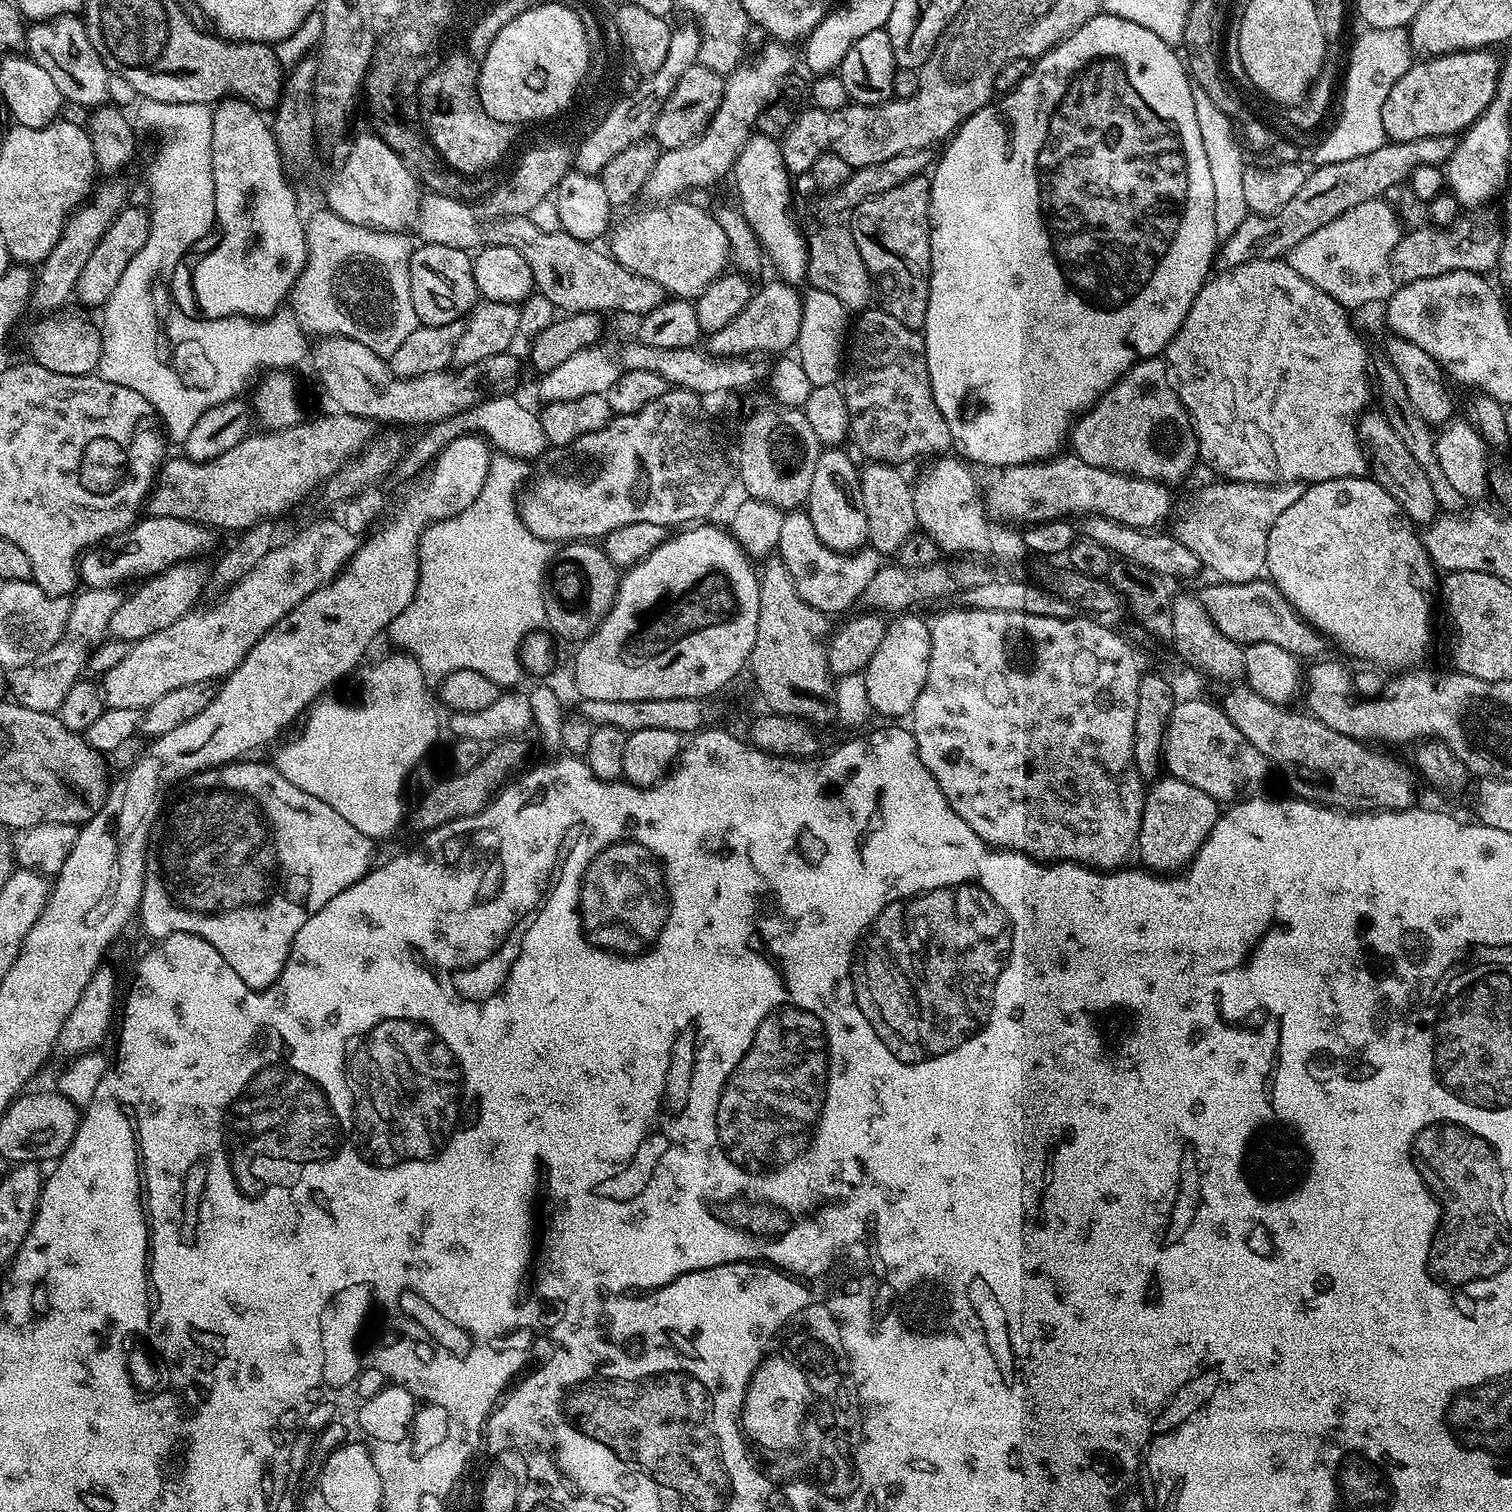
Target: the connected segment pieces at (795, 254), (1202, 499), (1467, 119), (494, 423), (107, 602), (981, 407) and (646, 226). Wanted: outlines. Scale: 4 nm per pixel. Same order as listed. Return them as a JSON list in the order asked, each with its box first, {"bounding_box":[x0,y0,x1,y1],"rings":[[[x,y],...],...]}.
[{"bounding_box":[734,134,808,285],"rings":[[[754,134],[746,142],[746,146],[740,151],[734,165],[734,177],[736,176],[736,190],[740,194],[738,207],[746,218],[746,222],[754,230],[754,234],[760,243],[763,255],[767,263],[776,267],[775,275],[779,279],[793,285],[799,285],[799,280],[803,281],[808,275],[808,242],[806,232],[800,229],[798,221],[792,217],[792,212],[788,207],[794,201],[794,184],[790,179],[788,167],[784,165],[782,150],[779,143],[771,136],[761,136]]]},{"bounding_box":[1174,480,1305,584],"rings":[[[1241,480],[1216,482],[1220,484],[1208,484],[1188,504],[1188,509],[1180,516],[1176,524],[1174,535],[1181,540],[1194,554],[1198,554],[1201,565],[1213,572],[1213,577],[1229,584],[1241,584],[1251,580],[1261,579],[1265,571],[1268,559],[1266,558],[1266,546],[1270,542],[1270,530],[1274,530],[1274,522],[1298,498],[1302,498],[1305,490],[1303,483],[1299,484],[1251,484]]]},{"bounding_box":[1382,50,1500,144],"rings":[[[1465,50],[1462,52],[1446,52],[1443,56],[1421,59],[1421,64],[1413,63],[1398,78],[1387,95],[1382,107],[1382,126],[1389,141],[1401,144],[1414,139],[1431,136],[1454,135],[1463,133],[1482,115],[1491,100],[1496,96],[1500,76],[1500,64],[1492,50]]]},{"bounding_box":[406,396,548,468],"rings":[[[512,396],[489,397],[480,400],[474,407],[456,413],[427,425],[423,432],[409,447],[406,454],[406,461],[410,467],[414,468],[422,464],[427,465],[434,460],[451,441],[458,437],[471,434],[482,435],[501,455],[511,456],[512,459],[534,460],[542,456],[547,451],[548,443],[545,438],[545,431],[542,430],[539,415],[533,412],[520,401]]]},{"bounding_box":[12,588,121,712],"rings":[[[89,588],[77,591],[71,597],[68,609],[68,630],[63,640],[45,652],[40,652],[34,662],[26,662],[26,666],[15,669],[12,676],[12,692],[15,703],[38,712],[56,712],[67,692],[78,677],[85,671],[86,657],[90,652],[90,644],[84,640],[95,641],[102,626],[107,626],[114,610],[120,605],[121,593],[116,588]]]},{"bounding_box":[922,14,1218,470],"rings":[[[1101,14],[1101,15],[1099,15],[1099,16],[1096,16],[1096,17],[1095,17],[1095,18],[1093,18],[1093,19],[1092,19],[1092,20],[1091,20],[1091,21],[1090,21],[1090,22],[1086,22],[1086,23],[1085,23],[1085,24],[1083,24],[1083,26],[1081,26],[1081,27],[1080,27],[1080,28],[1079,28],[1079,29],[1078,29],[1078,30],[1074,30],[1074,34],[1070,34],[1070,35],[1069,35],[1069,36],[1068,36],[1068,37],[1066,37],[1066,39],[1065,39],[1065,40],[1063,40],[1063,42],[1062,42],[1062,43],[1060,43],[1060,44],[1059,44],[1059,45],[1058,45],[1058,46],[1054,46],[1054,47],[1053,47],[1053,48],[1051,48],[1051,49],[1050,49],[1050,50],[1049,50],[1049,52],[1047,52],[1047,54],[1046,54],[1046,55],[1044,55],[1044,56],[1042,56],[1042,57],[1039,57],[1039,59],[1037,59],[1037,60],[1036,60],[1036,61],[1035,61],[1035,63],[1033,63],[1033,64],[1032,64],[1032,65],[1031,65],[1031,68],[1032,68],[1032,67],[1033,67],[1033,68],[1032,68],[1032,72],[1028,72],[1028,73],[1026,73],[1026,74],[1025,74],[1025,76],[1024,76],[1024,77],[1022,77],[1022,78],[1021,78],[1021,80],[1020,80],[1020,85],[1018,85],[1018,86],[1017,86],[1017,88],[1012,88],[1012,89],[1010,89],[1010,90],[1009,90],[1009,92],[1008,92],[1008,93],[1006,93],[1006,94],[1005,94],[1005,96],[1004,96],[1004,97],[1002,97],[1002,98],[1001,98],[1001,100],[999,100],[999,98],[996,98],[996,99],[993,99],[993,100],[992,100],[992,101],[991,101],[991,102],[990,102],[990,103],[989,103],[989,104],[988,104],[988,105],[986,105],[986,107],[984,107],[984,108],[980,108],[980,109],[979,109],[979,110],[978,110],[978,111],[977,111],[977,112],[976,112],[976,113],[974,113],[974,115],[972,115],[972,116],[971,116],[971,117],[970,117],[970,119],[968,119],[968,120],[966,120],[966,121],[964,121],[964,123],[963,123],[963,124],[961,124],[961,125],[960,125],[960,127],[959,127],[959,128],[957,128],[957,129],[956,129],[956,131],[955,131],[955,133],[954,133],[954,135],[953,135],[953,136],[952,136],[952,137],[951,137],[951,139],[949,139],[949,140],[948,140],[948,141],[947,141],[947,144],[946,144],[946,147],[948,147],[948,149],[946,149],[946,150],[945,150],[945,152],[944,152],[944,157],[942,157],[942,158],[941,158],[941,160],[940,160],[940,157],[939,157],[939,159],[937,159],[937,160],[936,160],[936,161],[935,161],[935,164],[934,164],[934,171],[933,171],[933,172],[932,172],[932,173],[931,173],[931,176],[930,176],[930,179],[931,179],[931,181],[932,181],[932,223],[931,223],[931,225],[932,225],[932,229],[931,229],[931,230],[930,230],[930,271],[929,271],[929,273],[928,273],[928,309],[927,309],[927,310],[926,310],[926,322],[925,322],[925,323],[924,323],[924,326],[923,326],[923,329],[922,329],[922,331],[923,331],[923,333],[924,333],[924,349],[925,349],[925,350],[926,350],[926,362],[927,362],[927,363],[928,363],[928,373],[929,373],[929,374],[930,374],[930,386],[931,386],[931,387],[932,387],[932,397],[933,397],[933,398],[934,398],[934,402],[935,402],[935,403],[936,403],[936,405],[937,405],[937,406],[938,406],[938,410],[942,410],[942,418],[946,418],[946,426],[950,426],[950,434],[951,434],[951,435],[952,435],[952,439],[953,439],[953,441],[955,441],[955,443],[956,443],[956,444],[957,444],[957,445],[958,445],[958,448],[959,448],[959,444],[960,444],[960,448],[961,448],[961,450],[962,450],[962,451],[964,451],[964,452],[962,452],[962,451],[960,451],[960,452],[961,452],[961,453],[962,453],[962,456],[963,456],[963,459],[964,459],[964,460],[965,460],[965,461],[968,461],[968,462],[971,462],[971,463],[972,463],[972,464],[973,464],[973,465],[976,465],[976,466],[977,466],[977,464],[993,464],[993,466],[994,466],[994,467],[996,467],[996,470],[1004,470],[1004,469],[1007,469],[1007,468],[1008,468],[1008,467],[1009,467],[1009,466],[1011,466],[1011,465],[1013,465],[1013,464],[1030,464],[1030,463],[1033,463],[1033,462],[1035,462],[1035,461],[1037,461],[1037,460],[1047,460],[1047,459],[1049,459],[1049,458],[1051,458],[1051,457],[1053,457],[1053,456],[1055,456],[1055,455],[1057,455],[1057,453],[1059,453],[1059,452],[1060,452],[1060,451],[1061,451],[1061,448],[1060,448],[1060,443],[1062,443],[1062,442],[1063,442],[1063,440],[1064,440],[1064,443],[1065,443],[1065,441],[1067,441],[1067,440],[1068,440],[1068,439],[1069,439],[1069,436],[1070,436],[1070,429],[1071,429],[1071,427],[1072,427],[1072,425],[1073,425],[1073,423],[1074,423],[1074,421],[1075,421],[1075,420],[1076,420],[1076,419],[1077,419],[1077,417],[1079,417],[1079,416],[1080,416],[1080,415],[1081,415],[1081,414],[1083,414],[1083,413],[1085,413],[1085,412],[1087,412],[1087,411],[1089,411],[1089,409],[1091,409],[1091,407],[1092,407],[1092,405],[1093,405],[1093,404],[1095,404],[1095,403],[1096,403],[1096,401],[1097,401],[1097,400],[1099,400],[1099,399],[1100,399],[1100,397],[1101,397],[1101,396],[1103,396],[1103,395],[1104,395],[1104,393],[1105,393],[1105,392],[1107,392],[1107,391],[1108,391],[1108,389],[1109,389],[1109,388],[1113,388],[1113,386],[1115,386],[1115,384],[1116,384],[1116,383],[1118,383],[1118,381],[1119,381],[1119,380],[1120,380],[1120,378],[1121,378],[1121,377],[1122,377],[1122,376],[1124,376],[1124,375],[1125,375],[1125,374],[1126,374],[1126,373],[1127,373],[1127,372],[1128,372],[1128,371],[1129,371],[1129,370],[1131,370],[1131,368],[1133,368],[1133,366],[1135,366],[1135,365],[1136,365],[1136,364],[1137,364],[1137,362],[1139,362],[1139,361],[1140,361],[1140,360],[1150,360],[1150,359],[1153,359],[1153,358],[1156,358],[1156,357],[1159,357],[1159,356],[1160,356],[1160,355],[1161,355],[1161,353],[1163,353],[1163,351],[1164,351],[1164,349],[1165,349],[1165,348],[1167,348],[1167,347],[1168,347],[1168,343],[1170,343],[1170,342],[1171,342],[1171,340],[1172,340],[1172,339],[1173,339],[1173,338],[1174,338],[1174,334],[1178,334],[1178,330],[1179,330],[1179,329],[1180,329],[1180,327],[1181,327],[1181,326],[1182,326],[1182,322],[1183,322],[1183,321],[1184,321],[1184,319],[1185,319],[1185,318],[1186,318],[1186,314],[1190,314],[1190,306],[1191,306],[1191,305],[1192,305],[1192,303],[1193,303],[1193,302],[1194,302],[1194,298],[1195,298],[1195,297],[1196,297],[1196,296],[1197,296],[1197,294],[1199,294],[1199,293],[1200,293],[1200,291],[1201,291],[1201,290],[1202,290],[1202,286],[1203,286],[1203,285],[1204,285],[1204,282],[1205,282],[1205,280],[1207,280],[1207,279],[1209,279],[1209,276],[1210,276],[1210,273],[1211,273],[1211,272],[1212,272],[1212,271],[1213,271],[1213,268],[1214,268],[1214,261],[1215,261],[1215,259],[1216,259],[1216,253],[1217,253],[1217,251],[1218,251],[1218,237],[1217,237],[1217,234],[1216,234],[1216,227],[1215,227],[1215,226],[1214,226],[1214,182],[1213,182],[1213,180],[1211,180],[1211,178],[1210,178],[1210,166],[1209,166],[1209,164],[1207,164],[1207,162],[1206,162],[1206,149],[1205,149],[1205,148],[1203,148],[1203,147],[1202,147],[1202,133],[1201,133],[1201,132],[1199,132],[1199,130],[1198,130],[1198,118],[1197,118],[1197,117],[1196,117],[1196,116],[1195,116],[1195,115],[1194,115],[1194,98],[1193,98],[1193,97],[1192,97],[1192,86],[1193,86],[1193,83],[1192,83],[1192,81],[1191,81],[1191,79],[1190,79],[1190,77],[1189,77],[1189,74],[1188,74],[1188,70],[1187,70],[1187,67],[1186,67],[1186,64],[1185,64],[1185,61],[1184,61],[1184,60],[1183,60],[1183,59],[1181,59],[1181,57],[1180,57],[1180,56],[1179,56],[1179,55],[1178,55],[1178,52],[1177,52],[1177,56],[1178,56],[1178,57],[1176,57],[1176,52],[1177,52],[1177,49],[1176,49],[1176,48],[1175,48],[1175,47],[1173,47],[1173,45],[1170,45],[1170,44],[1167,44],[1167,43],[1166,43],[1166,42],[1162,42],[1162,38],[1158,38],[1158,34],[1154,34],[1154,30],[1146,30],[1146,26],[1138,26],[1138,25],[1137,25],[1137,24],[1135,24],[1135,23],[1134,23],[1134,22],[1126,22],[1126,18],[1118,18],[1118,17],[1117,17],[1117,16],[1110,16],[1110,15],[1107,15],[1107,14]]]},{"bounding_box":[609,198,731,300],"rings":[[[678,198],[660,202],[628,213],[613,225],[609,253],[621,266],[640,277],[658,282],[677,299],[695,300],[710,286],[714,278],[723,275],[731,263],[726,232],[713,213]]]}]

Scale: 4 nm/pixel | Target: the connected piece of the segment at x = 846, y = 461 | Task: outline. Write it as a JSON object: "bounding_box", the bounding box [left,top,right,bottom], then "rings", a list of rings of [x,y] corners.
{"bounding_box":[806,446,868,554],"rings":[[[840,446],[825,447],[820,453],[818,462],[814,462],[814,479],[810,481],[806,511],[810,522],[814,522],[814,534],[818,534],[818,538],[826,547],[835,552],[851,554],[868,544],[868,527],[866,526],[866,510],[860,501],[862,490],[858,464],[855,464],[843,450],[844,448]]]}

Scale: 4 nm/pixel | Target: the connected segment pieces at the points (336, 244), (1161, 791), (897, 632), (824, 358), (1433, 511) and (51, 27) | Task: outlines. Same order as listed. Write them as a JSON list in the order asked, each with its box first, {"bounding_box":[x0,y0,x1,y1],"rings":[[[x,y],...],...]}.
[{"bounding_box":[294,210,421,358],"rings":[[[321,210],[306,220],[308,238],[308,261],[304,272],[296,282],[295,291],[304,292],[300,305],[294,312],[299,317],[306,333],[322,332],[325,337],[337,335],[336,300],[342,311],[348,315],[352,327],[350,336],[368,346],[380,357],[387,358],[402,346],[402,341],[421,327],[418,314],[414,314],[414,301],[410,298],[410,258],[414,251],[413,237],[399,232],[382,232],[378,228],[365,228],[362,224],[351,224],[333,212]]]},{"bounding_box":[1136,775,1221,874],"rings":[[[1165,775],[1157,779],[1144,798],[1140,833],[1136,839],[1139,863],[1157,874],[1176,874],[1187,868],[1202,842],[1206,842],[1221,811],[1221,805],[1206,794],[1206,790],[1198,790],[1198,786],[1190,786],[1190,782],[1182,782],[1176,776]]]},{"bounding_box":[862,614,932,716],"rings":[[[900,614],[896,620],[887,625],[882,646],[874,650],[874,658],[870,658],[867,668],[862,675],[866,682],[866,698],[870,700],[873,713],[884,716],[904,716],[911,713],[914,702],[918,702],[918,694],[922,694],[922,686],[926,686],[926,670],[930,666],[930,642],[932,641],[932,630],[929,621],[923,620],[916,614]]]},{"bounding_box":[794,287,850,388],"rings":[[[809,287],[807,291],[808,293],[805,291],[802,296],[804,301],[802,326],[798,330],[794,352],[802,370],[806,370],[806,378],[810,378],[813,388],[835,385],[842,376],[842,361],[846,356],[846,333],[850,328],[850,316],[842,306],[842,302],[834,298],[834,294],[826,294],[814,287]]]},{"bounding_box":[1355,410,1438,526],"rings":[[[1365,410],[1360,413],[1355,425],[1360,443],[1370,457],[1371,475],[1386,490],[1386,494],[1390,494],[1390,498],[1394,498],[1394,502],[1400,504],[1413,524],[1417,526],[1431,524],[1438,515],[1433,487],[1430,486],[1425,471],[1418,466],[1418,462],[1414,460],[1410,451],[1406,450],[1406,446],[1402,446],[1402,438],[1398,438],[1398,434],[1394,434],[1384,413],[1379,410]]]},{"bounding_box":[26,15,109,110],"rings":[[[79,15],[55,16],[53,20],[29,23],[26,52],[33,62],[50,74],[65,101],[78,102],[90,110],[109,103],[108,67],[102,62],[98,50],[94,50],[94,42],[90,42],[88,37],[88,27]]]}]

